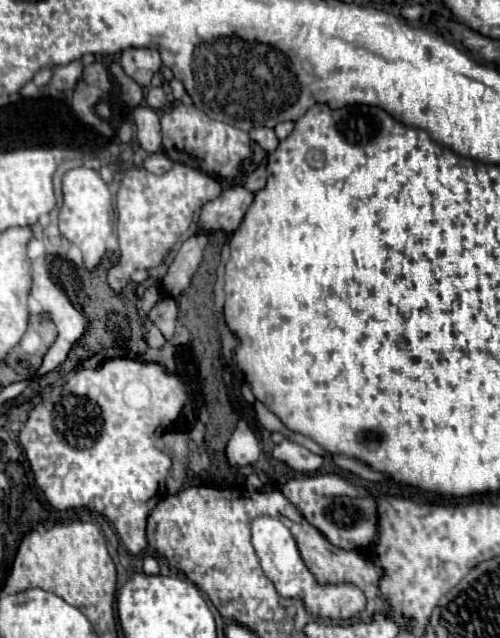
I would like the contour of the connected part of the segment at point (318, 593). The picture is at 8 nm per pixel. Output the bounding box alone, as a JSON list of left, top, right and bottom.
[251,516,366,618]

